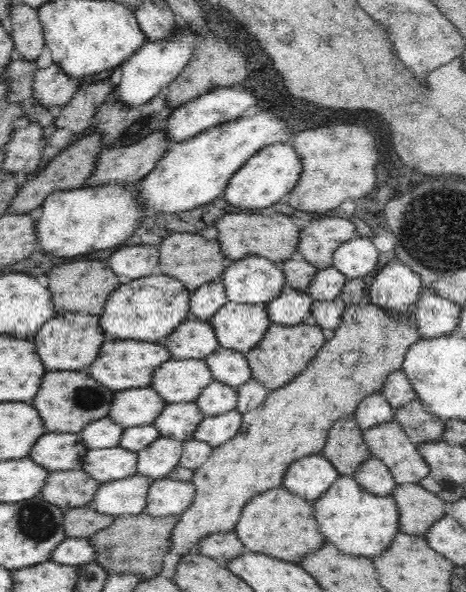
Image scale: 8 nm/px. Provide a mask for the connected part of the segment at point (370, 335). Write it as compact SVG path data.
M372 302L365 306L347 306L340 326L335 328L334 337L326 340L316 356L307 364L308 368L282 388L269 391L262 404L245 412L236 436L220 446L213 447L208 461L194 470L191 481L196 487L196 494L193 503L181 514L180 520L172 530L170 552L180 556L195 552L202 537L217 532L234 531L245 504L265 490L282 486L284 472L294 460L320 452L326 444L332 425L338 419L350 416L363 398L376 391L380 392L388 375L403 368L403 360L410 345L420 339L418 327L414 324L412 316L397 318Z

